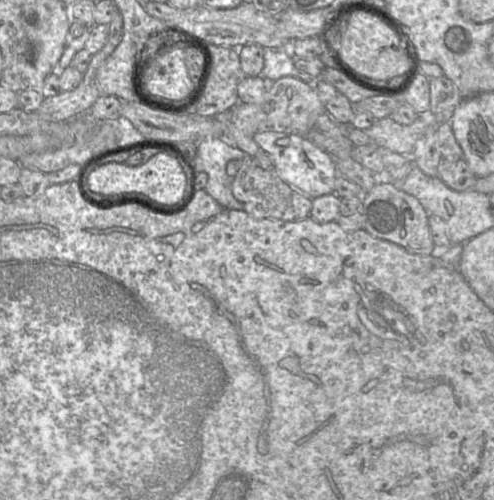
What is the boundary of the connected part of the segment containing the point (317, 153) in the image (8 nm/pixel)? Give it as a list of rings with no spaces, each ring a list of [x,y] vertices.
[[[264,131],[254,135],[258,146],[267,152],[273,162],[273,169],[287,184],[310,199],[334,193],[338,177],[336,160],[325,150],[305,137],[285,132]]]

